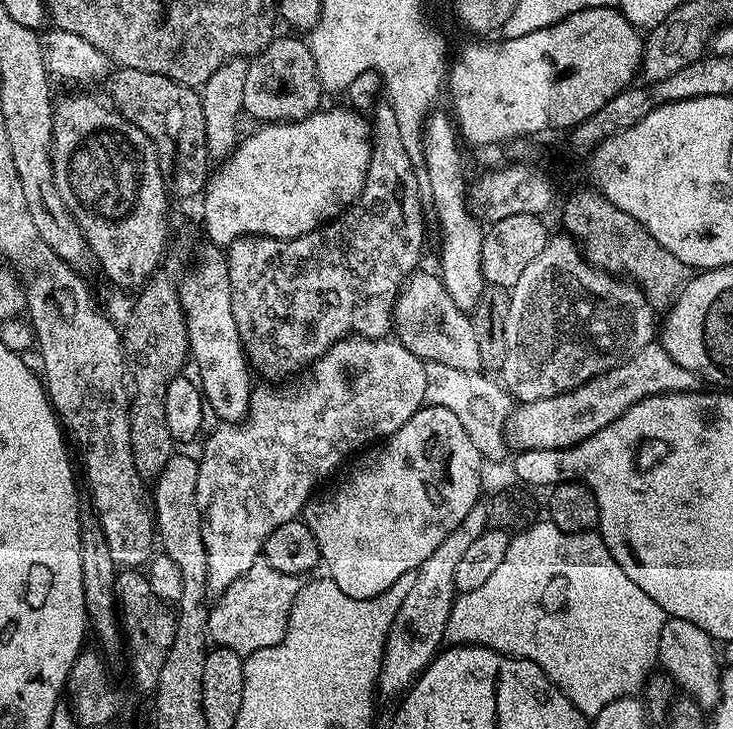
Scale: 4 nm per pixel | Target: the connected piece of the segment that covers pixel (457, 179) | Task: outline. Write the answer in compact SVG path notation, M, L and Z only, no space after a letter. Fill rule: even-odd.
M433 110L425 120L424 126L424 160L423 171L427 172L430 178L430 190L427 195L430 200L430 208L436 211L436 220L440 223L440 269L438 275L442 283L446 286L446 294L454 298L454 306L458 306L463 312L471 313L480 300L480 296L485 290L484 275L482 274L482 242L484 241L485 229L481 221L472 215L472 210L468 206L466 195L466 180L464 184L464 160L460 157L460 147L458 141L458 130L453 119L447 111L439 112Z

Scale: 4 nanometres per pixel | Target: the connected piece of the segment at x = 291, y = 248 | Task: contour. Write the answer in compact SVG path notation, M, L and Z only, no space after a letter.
M388 102L377 103L370 112L370 127L372 129L372 154L370 156L370 166L366 172L366 182L364 183L364 189L359 198L356 199L355 204L351 208L347 208L346 211L340 216L336 217L335 220L319 227L315 228L312 232L308 232L305 236L299 236L293 240L275 240L269 236L239 236L233 244L227 245L226 248L226 259L228 262L228 269L230 270L230 282L232 283L232 305L236 308L236 325L238 326L238 334L240 335L240 340L244 344L244 350L248 357L249 365L257 373L261 372L264 376L292 376L295 374L299 368L307 369L309 366L316 363L325 352L328 351L332 345L336 344L338 341L343 340L355 333L357 336L364 336L368 340L379 340L381 338L387 337L389 333L393 331L394 325L392 323L392 308L396 304L396 297L399 296L401 288L403 288L408 277L412 275L413 272L417 271L421 267L420 255L424 252L424 208L426 212L426 204L424 204L420 199L422 199L422 193L419 188L419 178L417 176L418 168L415 163L412 162L410 154L406 152L406 147L402 144L402 136L399 133L398 121L395 117L395 110L393 110Z

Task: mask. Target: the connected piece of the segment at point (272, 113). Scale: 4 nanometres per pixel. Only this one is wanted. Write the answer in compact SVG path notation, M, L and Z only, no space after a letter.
M277 35L257 56L247 61L246 87L243 88L243 111L260 122L301 120L321 107L322 89L315 69L314 56L302 39Z

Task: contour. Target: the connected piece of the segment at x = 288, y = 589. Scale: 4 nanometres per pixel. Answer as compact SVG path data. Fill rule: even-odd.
M263 558L242 578L230 584L223 595L217 597L208 614L208 634L213 645L229 648L246 658L251 652L269 648L288 633L290 610L300 593L302 580L299 576L287 576Z

